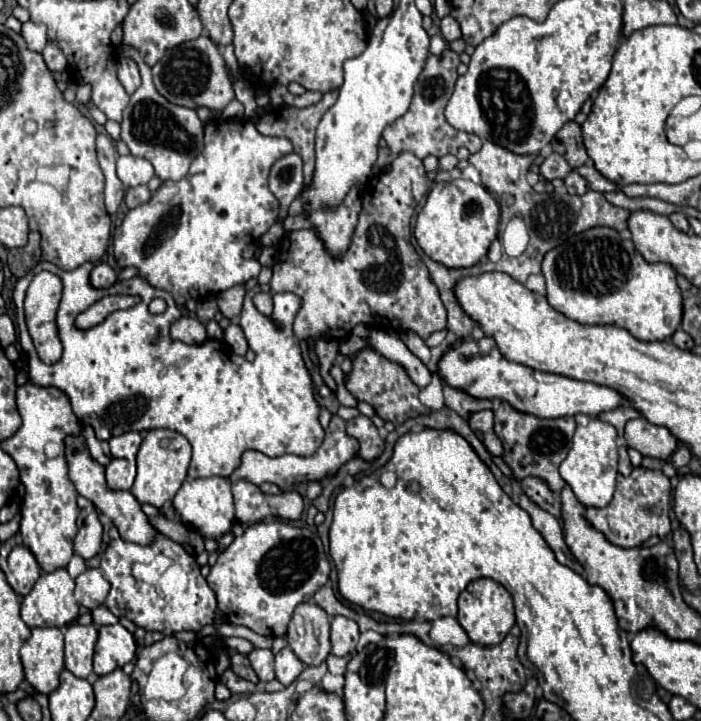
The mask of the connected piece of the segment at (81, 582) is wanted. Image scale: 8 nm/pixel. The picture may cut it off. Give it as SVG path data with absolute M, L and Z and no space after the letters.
M89 568L87 572L75 578L75 598L81 606L89 610L95 610L105 604L109 588L111 584L103 578L103 574L97 568Z

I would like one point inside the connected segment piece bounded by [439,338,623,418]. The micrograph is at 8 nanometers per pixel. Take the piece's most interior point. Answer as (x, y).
(480, 369)

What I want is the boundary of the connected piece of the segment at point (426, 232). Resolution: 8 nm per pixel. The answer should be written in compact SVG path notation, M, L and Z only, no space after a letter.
M471 180L437 182L427 196L425 206L417 214L415 238L423 252L435 262L447 268L467 268L481 262L487 256L491 240L497 238L499 228L499 204L481 186Z

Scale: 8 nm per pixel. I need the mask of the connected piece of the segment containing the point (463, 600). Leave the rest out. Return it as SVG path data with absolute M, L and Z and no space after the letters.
M477 578L473 580L459 596L459 624L469 634L471 642L481 646L495 646L499 644L515 624L515 610L511 594L491 578Z

